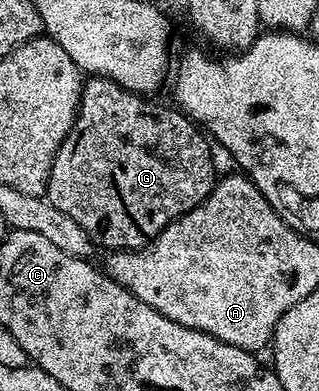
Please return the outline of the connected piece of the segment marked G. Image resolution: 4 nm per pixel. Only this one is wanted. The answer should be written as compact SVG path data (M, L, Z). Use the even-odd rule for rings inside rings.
M101 78L87 79L82 86L82 103L78 106L78 116L74 120L70 135L66 137L52 162L52 170L46 183L44 196L45 199L49 200L51 206L60 210L60 214L66 214L68 218L72 218L72 222L76 222L76 226L80 226L80 230L84 230L87 236L101 247L103 244L106 250L141 250L147 247L172 221L179 220L181 216L191 212L196 205L204 203L209 198L216 183L214 160L210 157L211 141L209 139L206 141L201 136L203 133L200 131L199 125L195 124L185 112L177 107L157 108L154 104L146 104L146 100L145 95L128 92L119 84L107 82Z

